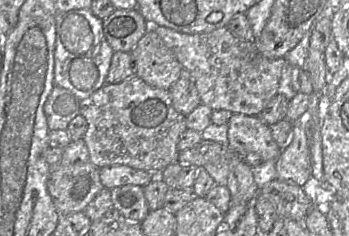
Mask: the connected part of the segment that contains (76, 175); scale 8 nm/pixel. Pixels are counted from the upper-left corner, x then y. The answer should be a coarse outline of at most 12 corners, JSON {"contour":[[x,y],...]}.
{"contour":[[90,161],[53,166],[47,188],[61,216],[104,188]]}

